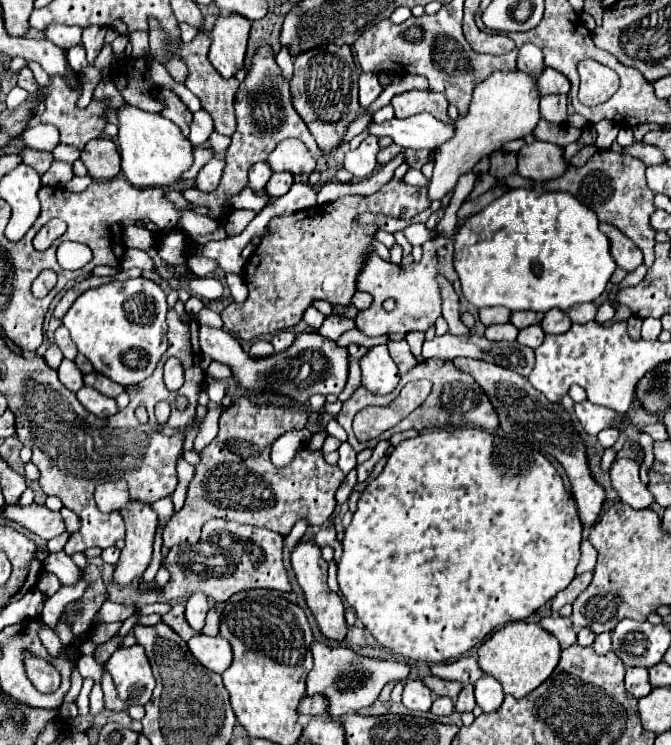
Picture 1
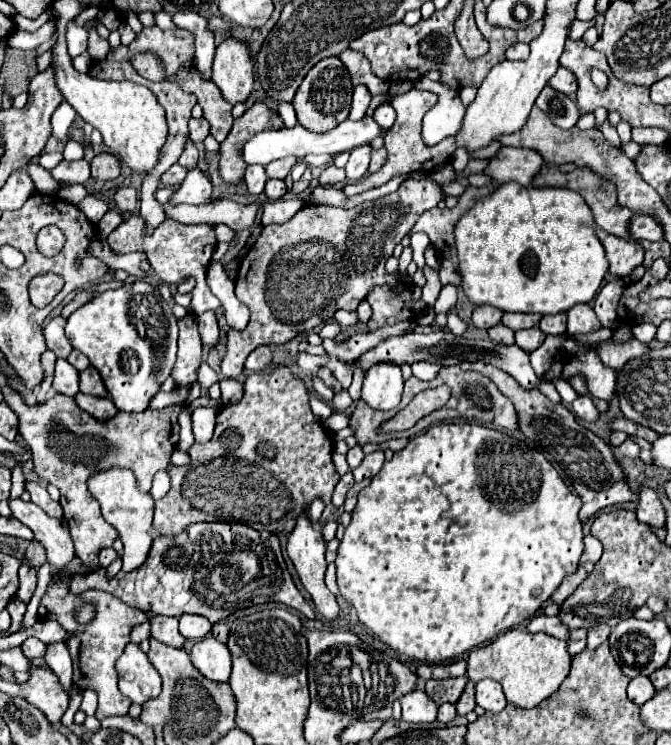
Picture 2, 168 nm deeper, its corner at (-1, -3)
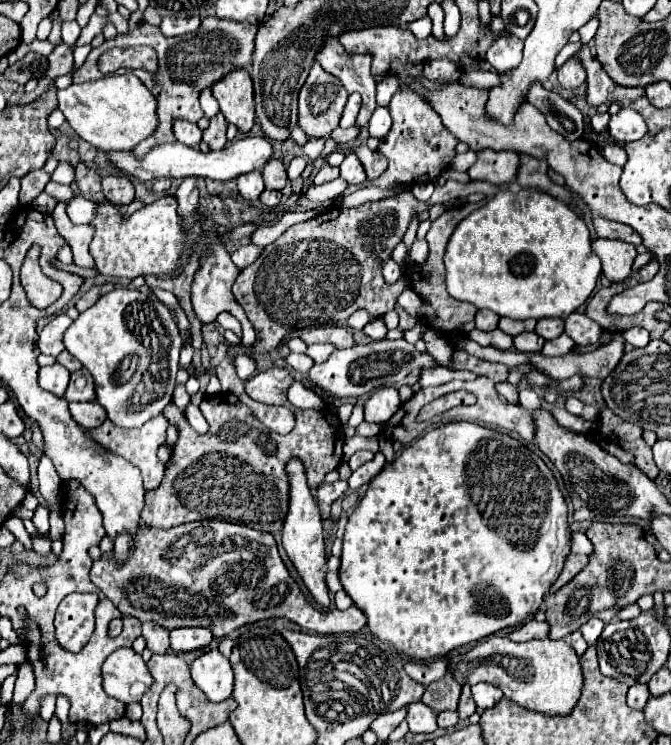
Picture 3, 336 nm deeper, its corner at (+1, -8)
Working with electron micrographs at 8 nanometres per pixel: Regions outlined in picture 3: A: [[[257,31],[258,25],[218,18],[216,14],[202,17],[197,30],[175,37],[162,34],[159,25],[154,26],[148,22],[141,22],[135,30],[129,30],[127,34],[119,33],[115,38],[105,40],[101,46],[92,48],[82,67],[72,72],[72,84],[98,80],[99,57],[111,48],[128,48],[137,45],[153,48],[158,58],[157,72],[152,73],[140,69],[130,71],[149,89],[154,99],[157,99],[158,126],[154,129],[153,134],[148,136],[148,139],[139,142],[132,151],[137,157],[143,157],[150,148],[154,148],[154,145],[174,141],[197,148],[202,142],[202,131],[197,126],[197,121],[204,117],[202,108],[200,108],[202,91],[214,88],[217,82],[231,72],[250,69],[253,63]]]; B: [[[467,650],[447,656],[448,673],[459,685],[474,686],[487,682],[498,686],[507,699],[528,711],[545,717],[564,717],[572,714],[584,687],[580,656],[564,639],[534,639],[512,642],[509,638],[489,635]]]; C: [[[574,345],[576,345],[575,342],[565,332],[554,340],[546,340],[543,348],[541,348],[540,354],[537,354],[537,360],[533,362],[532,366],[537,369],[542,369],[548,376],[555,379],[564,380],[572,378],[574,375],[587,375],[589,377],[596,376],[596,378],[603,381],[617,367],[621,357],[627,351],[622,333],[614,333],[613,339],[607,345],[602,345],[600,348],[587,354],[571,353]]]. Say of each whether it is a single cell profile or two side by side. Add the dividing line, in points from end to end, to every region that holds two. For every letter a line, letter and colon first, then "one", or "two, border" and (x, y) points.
A: two, border (196, 123), (179, 116), (174, 119), (171, 124), (172, 133), (176, 140)
B: one
C: two, border (570, 353), (567, 352), (554, 356), (540, 354)

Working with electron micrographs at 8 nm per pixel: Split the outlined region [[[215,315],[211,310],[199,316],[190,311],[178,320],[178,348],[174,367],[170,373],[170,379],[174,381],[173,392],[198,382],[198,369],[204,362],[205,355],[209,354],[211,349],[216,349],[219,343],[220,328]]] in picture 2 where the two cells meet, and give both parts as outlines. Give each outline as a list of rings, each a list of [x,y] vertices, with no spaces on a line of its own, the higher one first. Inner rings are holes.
[[[207,311],[197,316],[198,331],[201,338],[202,349],[204,349],[205,355],[209,354],[211,349],[216,349],[219,343],[219,325],[216,314],[213,311]]]
[[[193,312],[178,320],[178,348],[170,379],[174,381],[173,392],[198,382],[198,369],[205,360],[198,331],[197,316]]]

